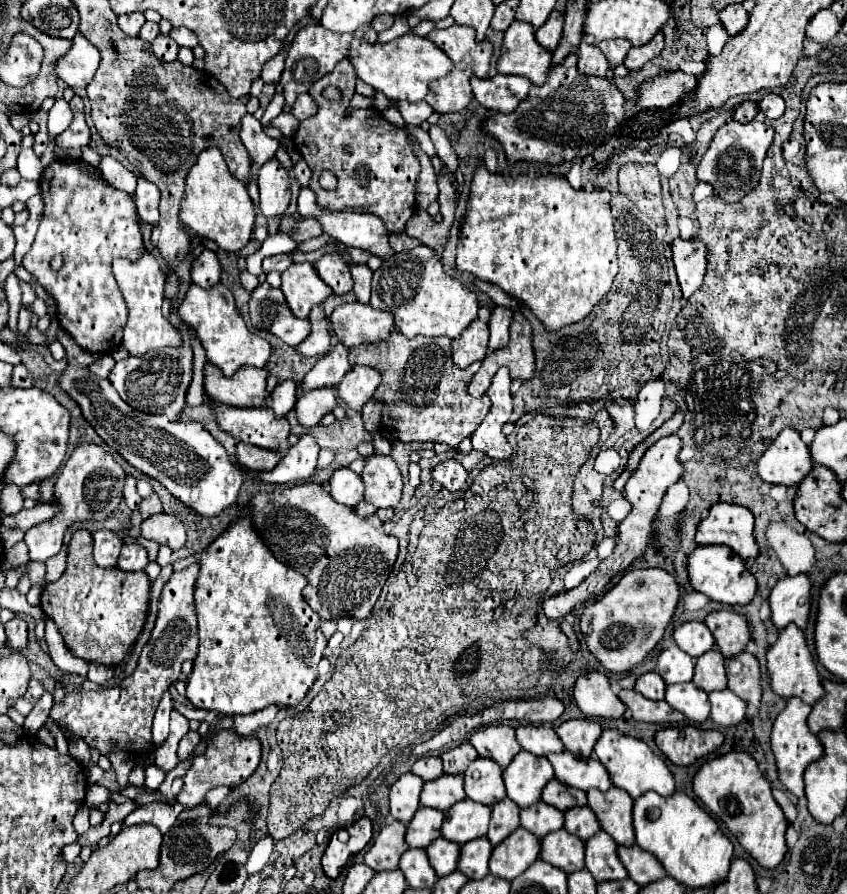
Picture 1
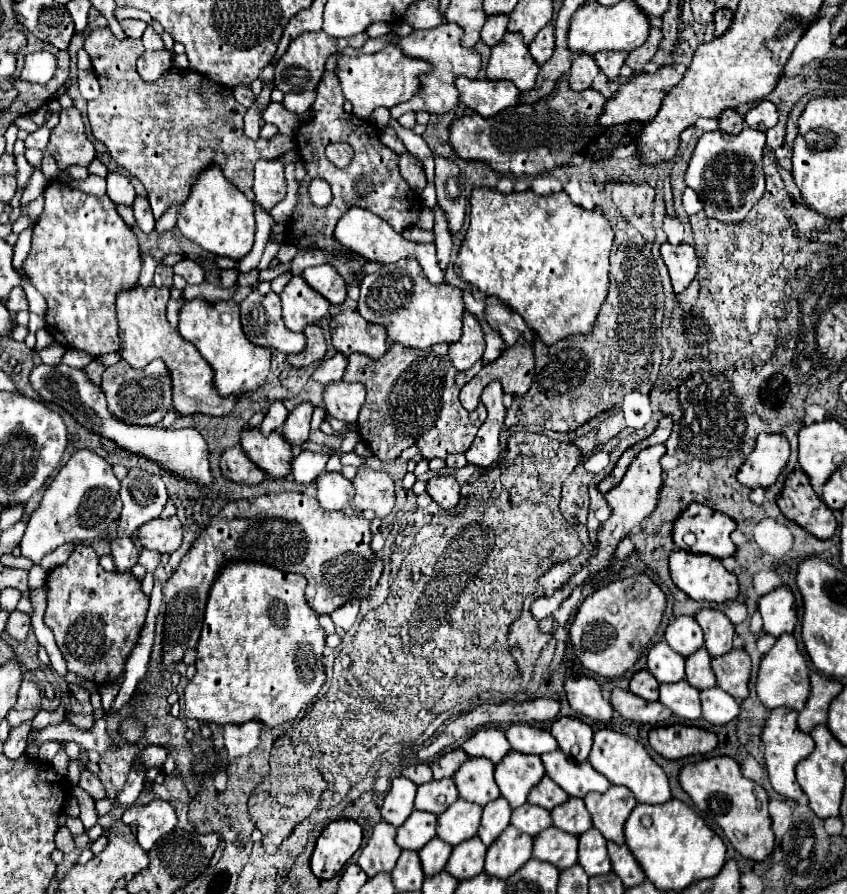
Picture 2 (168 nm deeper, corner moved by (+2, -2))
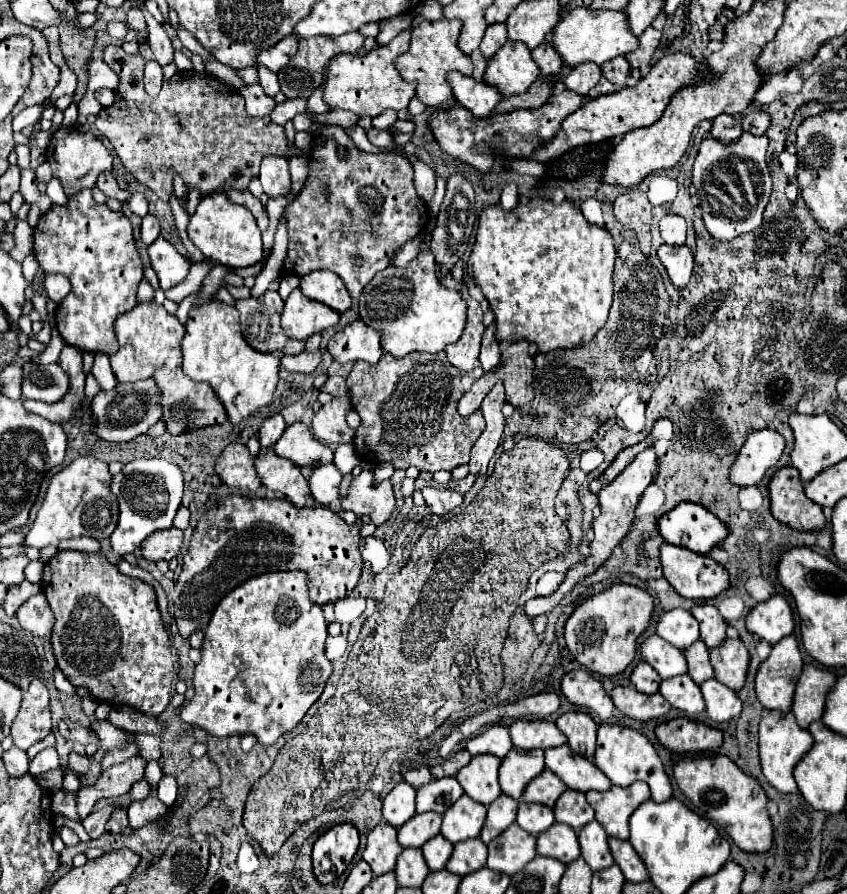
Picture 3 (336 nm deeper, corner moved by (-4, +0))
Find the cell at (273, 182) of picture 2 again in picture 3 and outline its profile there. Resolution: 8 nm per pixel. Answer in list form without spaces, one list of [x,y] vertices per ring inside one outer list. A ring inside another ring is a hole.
[[[266,156],[260,166],[260,182],[268,198],[286,196],[290,192],[288,160],[282,156]]]

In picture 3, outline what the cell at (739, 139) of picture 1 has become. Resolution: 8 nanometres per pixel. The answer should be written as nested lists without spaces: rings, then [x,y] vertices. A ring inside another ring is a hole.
[[[746,132],[738,138],[738,142],[730,144],[714,138],[702,140],[692,168],[692,184],[696,188],[704,226],[714,240],[728,242],[744,232],[756,230],[762,224],[762,214],[772,192],[766,148],[768,136],[752,136]]]

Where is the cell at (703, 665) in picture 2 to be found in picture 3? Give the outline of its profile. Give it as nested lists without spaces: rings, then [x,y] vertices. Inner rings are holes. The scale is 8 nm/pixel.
[[[702,640],[688,646],[684,650],[684,656],[686,656],[686,662],[688,662],[688,676],[696,684],[702,684],[704,680],[710,680],[714,676],[710,656],[708,656],[708,648],[706,648],[706,644]]]

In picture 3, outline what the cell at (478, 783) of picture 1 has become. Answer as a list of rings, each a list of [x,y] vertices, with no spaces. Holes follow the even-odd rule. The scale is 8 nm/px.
[[[474,756],[470,764],[456,774],[456,780],[472,800],[490,806],[502,794],[498,784],[498,768],[500,758]]]

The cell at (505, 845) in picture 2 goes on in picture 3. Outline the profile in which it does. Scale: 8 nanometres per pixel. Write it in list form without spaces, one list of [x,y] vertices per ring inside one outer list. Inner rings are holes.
[[[516,822],[502,836],[488,844],[488,868],[502,874],[516,874],[536,856],[536,838]]]

